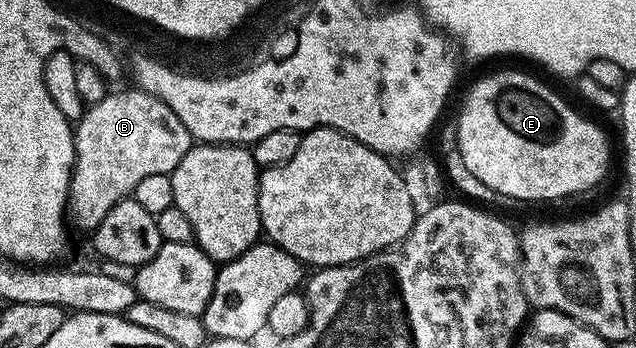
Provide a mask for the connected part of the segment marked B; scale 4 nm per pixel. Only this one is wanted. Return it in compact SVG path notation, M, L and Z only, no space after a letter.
M134 90L135 92L115 92L105 95L96 104L90 105L84 111L83 117L74 125L73 131L75 133L75 164L71 168L71 190L69 193L69 216L79 228L87 228L87 230L94 230L95 227L101 222L101 218L105 218L105 214L117 202L128 199L134 193L137 182L141 182L144 178L149 178L149 174L165 174L171 175L181 162L181 158L185 158L185 154L193 146L193 141L189 130L185 130L185 126L181 126L181 122L177 118L177 114L173 114L173 110L169 110L169 106L165 106L165 102L161 102L155 96L150 96L148 92L142 90Z

